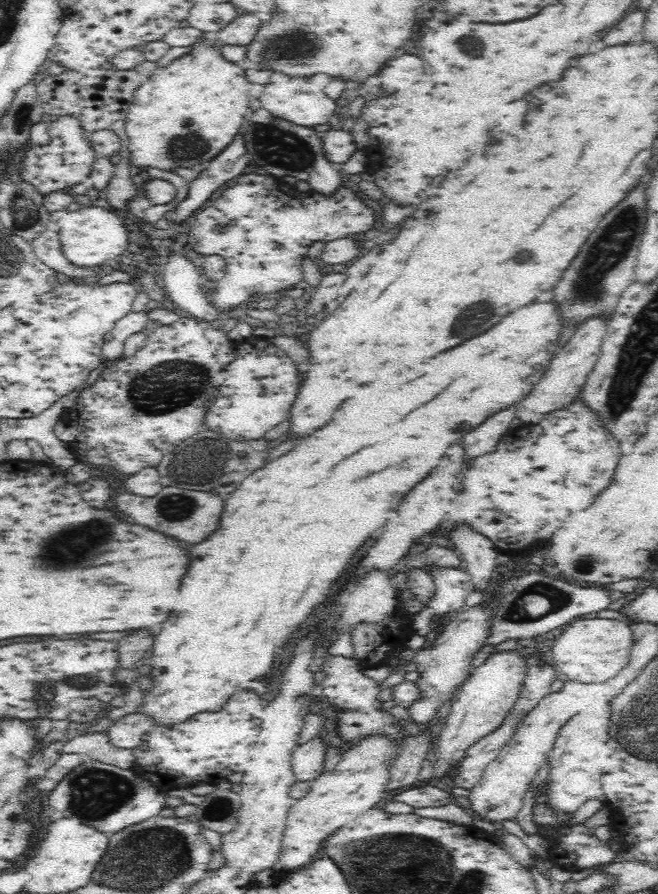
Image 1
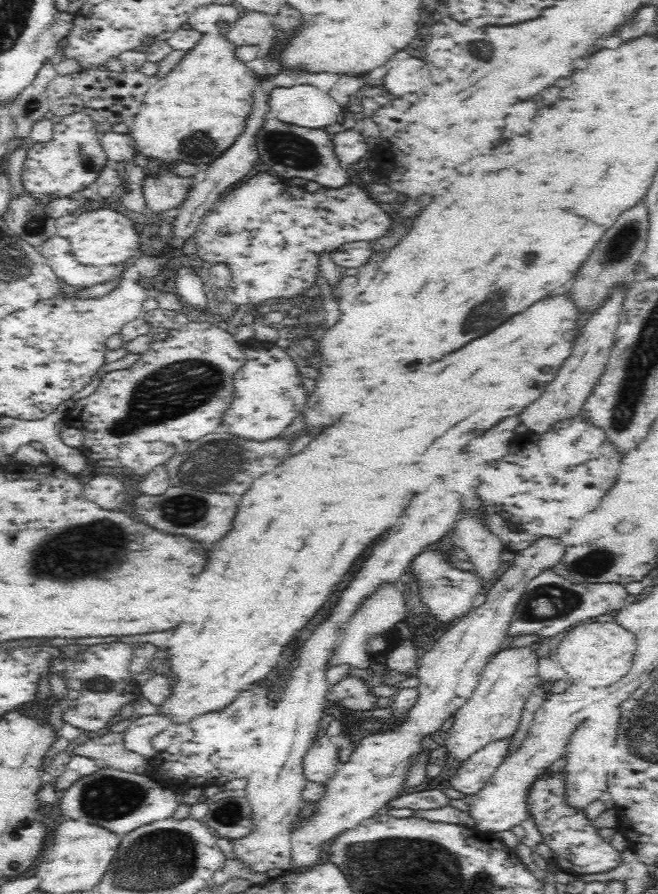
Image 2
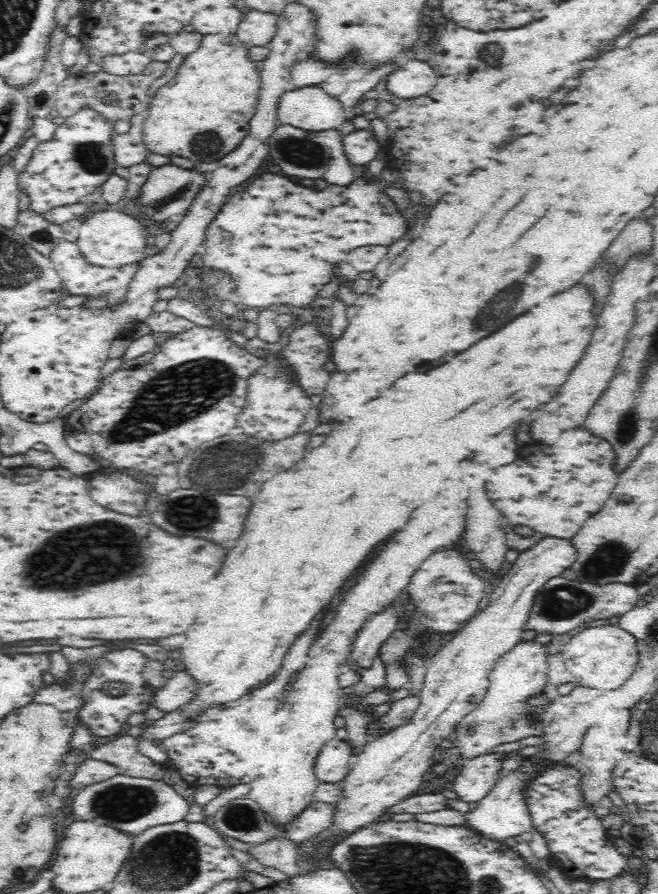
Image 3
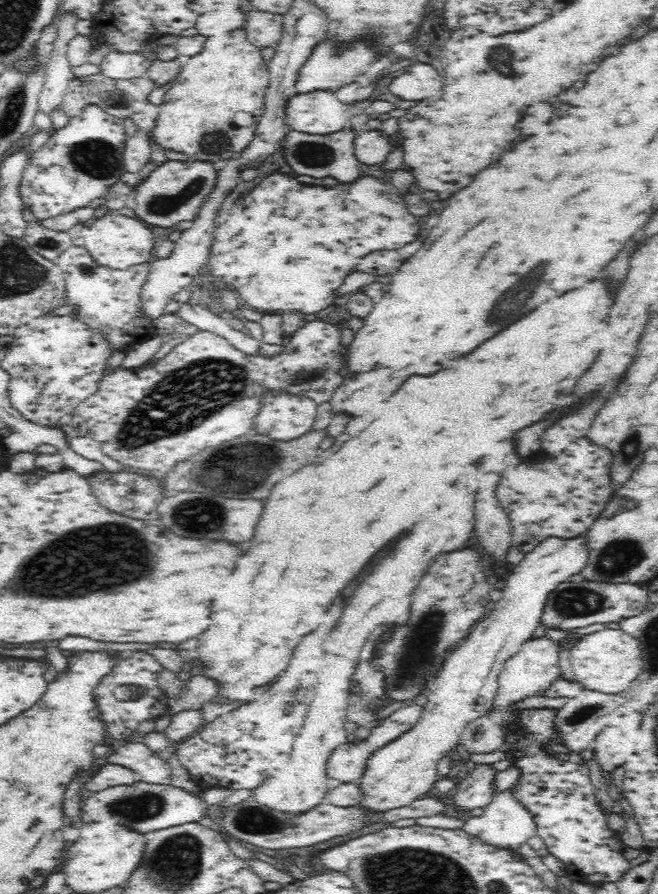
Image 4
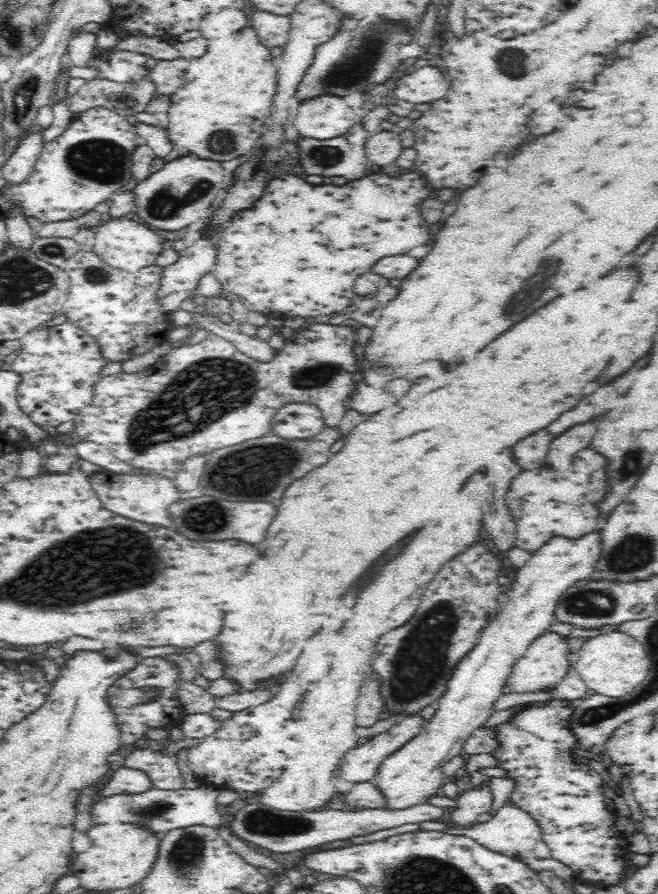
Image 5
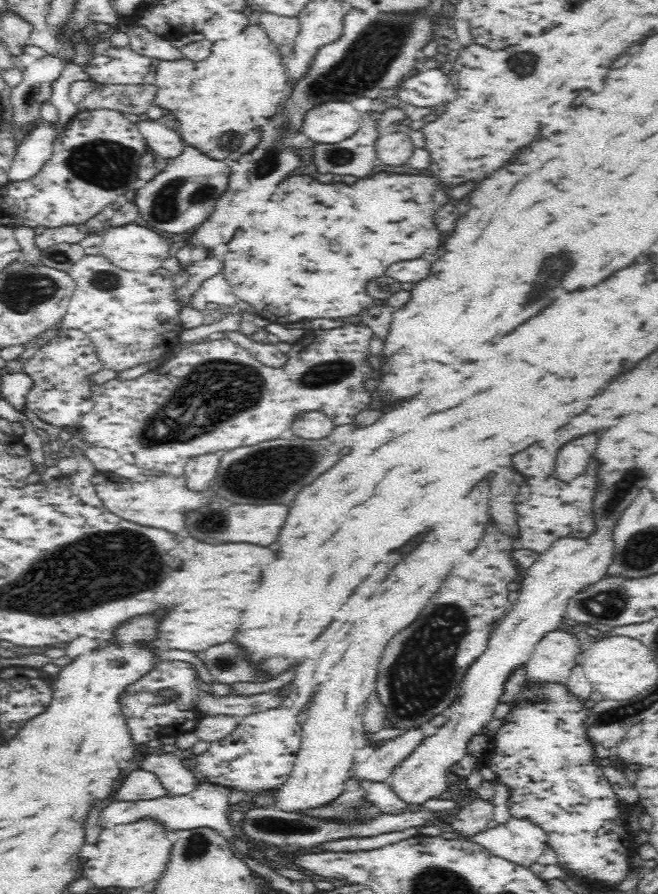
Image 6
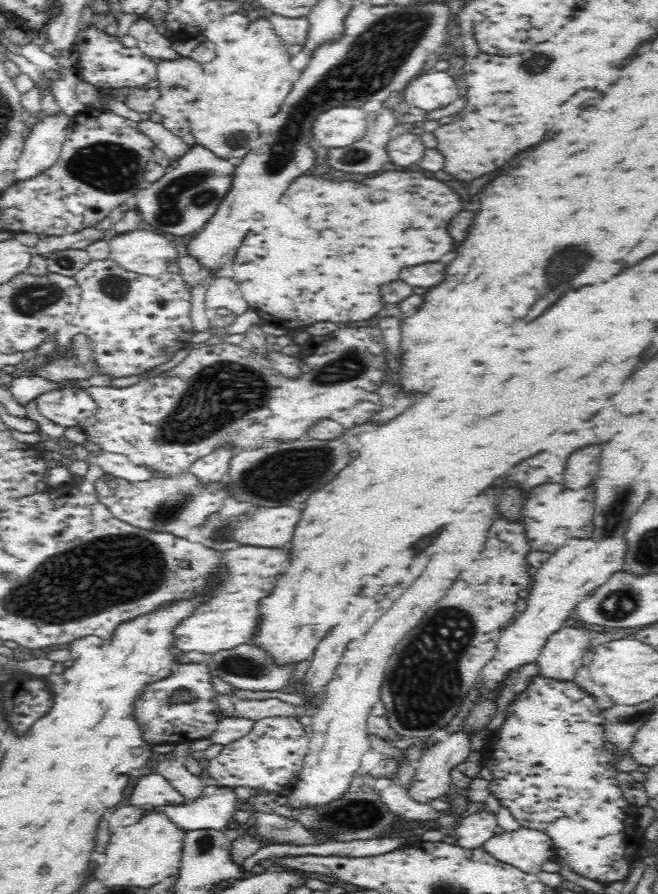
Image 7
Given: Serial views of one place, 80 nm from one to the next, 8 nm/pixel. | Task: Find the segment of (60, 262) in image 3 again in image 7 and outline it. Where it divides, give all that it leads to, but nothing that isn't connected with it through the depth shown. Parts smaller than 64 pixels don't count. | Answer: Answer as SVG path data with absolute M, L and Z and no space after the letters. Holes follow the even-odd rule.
M108 258L90 259L73 277L79 286L80 300L72 322L58 330L55 346L64 346L72 334L84 333L92 341L100 372L112 374L116 378L126 374L140 374L154 366L165 368L170 356L178 356L190 346L190 337L195 332L190 318L192 296L180 273L166 270L158 276L138 274L123 269Z

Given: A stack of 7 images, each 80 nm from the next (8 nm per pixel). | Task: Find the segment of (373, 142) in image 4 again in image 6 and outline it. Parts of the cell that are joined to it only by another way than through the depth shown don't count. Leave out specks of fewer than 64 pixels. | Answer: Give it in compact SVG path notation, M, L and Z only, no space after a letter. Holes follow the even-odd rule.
M406 130L377 136L373 144L377 161L388 166L400 166L411 155L414 145Z

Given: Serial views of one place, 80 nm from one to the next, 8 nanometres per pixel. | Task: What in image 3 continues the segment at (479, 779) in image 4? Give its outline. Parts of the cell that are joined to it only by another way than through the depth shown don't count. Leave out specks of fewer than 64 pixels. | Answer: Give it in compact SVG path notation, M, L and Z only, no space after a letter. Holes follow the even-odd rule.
M485 752L477 757L467 759L460 768L460 775L454 778L449 789L458 796L457 799L469 804L482 800L488 790L499 778L502 769L502 752Z

